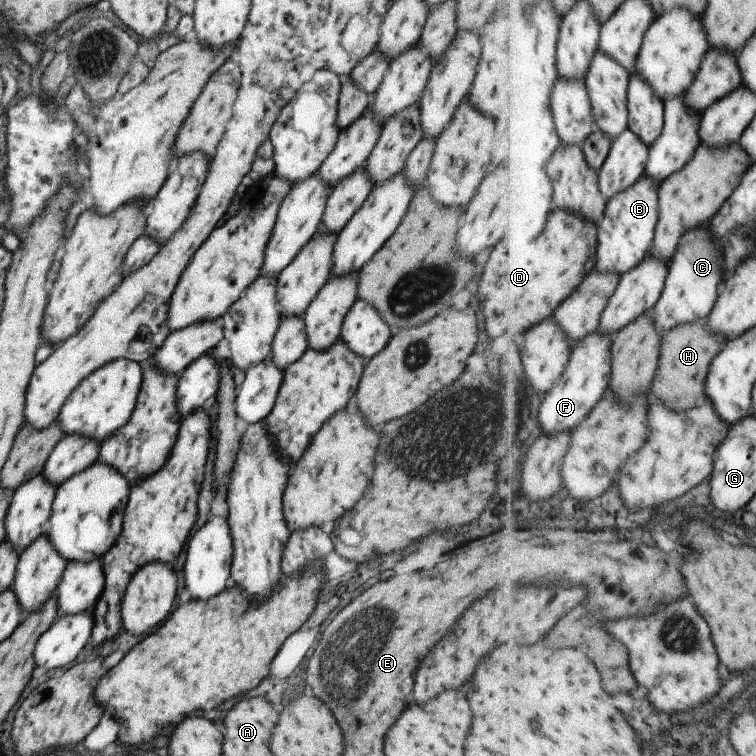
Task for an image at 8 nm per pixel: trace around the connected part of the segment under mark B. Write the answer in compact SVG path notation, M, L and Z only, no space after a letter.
M649 175L646 178L641 178L633 187L615 195L608 202L605 214L597 220L598 229L598 263L595 269L601 272L615 271L622 276L629 271L632 271L636 266L644 262L651 252L656 240L656 230L660 222L660 186L663 182L652 179Z

